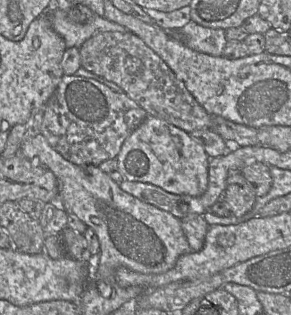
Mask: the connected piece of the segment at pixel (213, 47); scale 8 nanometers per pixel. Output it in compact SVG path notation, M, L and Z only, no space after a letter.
M190 20L190 22L188 22L182 28L172 30L179 30L179 41L181 41L186 47L214 57L222 56L224 47L227 42L224 29L212 29L203 27Z

